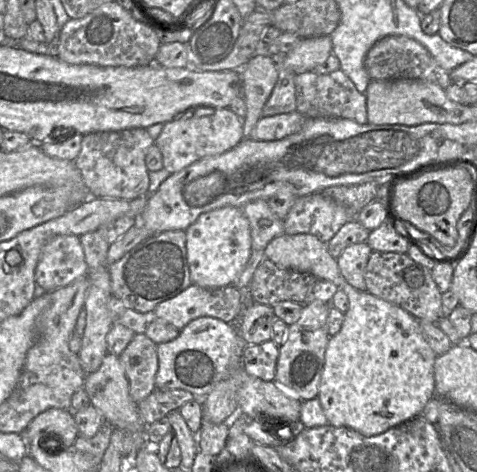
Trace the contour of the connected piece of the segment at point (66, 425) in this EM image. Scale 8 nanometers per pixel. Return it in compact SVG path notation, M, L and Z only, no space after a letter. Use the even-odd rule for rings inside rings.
M50 408L36 416L20 435L23 436L28 451L28 443L39 439L40 447L47 453L54 453L65 448L73 448L79 436L72 409ZM54 439L51 446L47 440Z

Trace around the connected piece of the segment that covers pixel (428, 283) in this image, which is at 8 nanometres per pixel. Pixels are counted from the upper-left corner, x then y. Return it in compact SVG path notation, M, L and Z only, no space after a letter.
M373 251L364 271L367 292L393 303L416 319L436 323L442 315L442 293L432 278L431 270L412 260L406 253Z

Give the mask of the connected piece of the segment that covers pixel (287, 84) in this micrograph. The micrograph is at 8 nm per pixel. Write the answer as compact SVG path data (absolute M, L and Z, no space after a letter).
M271 55L278 65L278 78L262 109L262 117L296 111L295 73L281 65L284 55Z

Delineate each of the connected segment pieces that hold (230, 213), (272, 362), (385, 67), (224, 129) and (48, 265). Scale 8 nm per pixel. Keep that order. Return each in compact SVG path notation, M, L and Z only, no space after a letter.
M225 206L202 213L185 233L192 284L203 288L233 285L252 253L250 224L242 208Z
M273 340L246 345L243 351L243 367L248 375L263 381L274 381L278 356L279 346Z
M387 36L377 41L367 52L364 67L371 80L422 80L438 84L443 90L452 83L449 72L437 64L427 49L406 36Z
M195 107L165 123L155 144L162 154L163 167L173 174L202 158L232 149L242 139L242 119L229 108Z
M59 235L44 245L35 269L35 282L51 292L75 282L87 271L80 237Z

